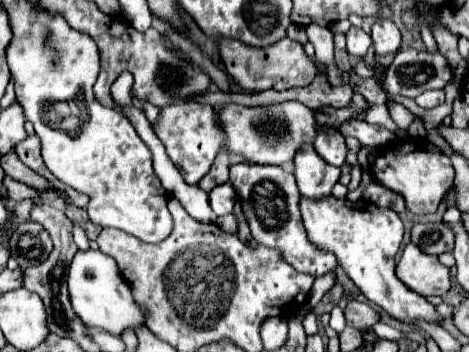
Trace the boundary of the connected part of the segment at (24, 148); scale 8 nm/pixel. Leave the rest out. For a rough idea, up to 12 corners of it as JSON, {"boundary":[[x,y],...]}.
{"boundary":[[40,138],[16,144],[16,156],[48,182],[54,176],[40,160]]}

